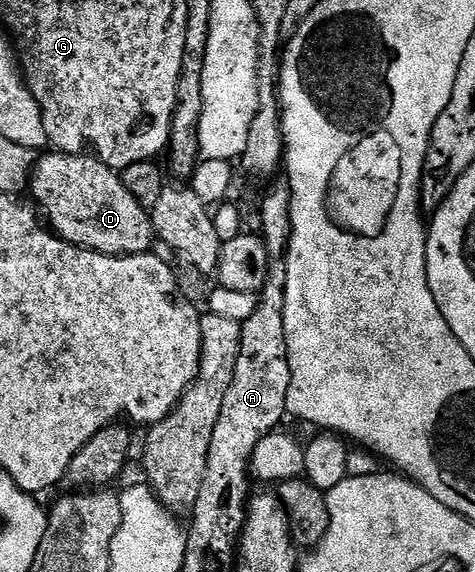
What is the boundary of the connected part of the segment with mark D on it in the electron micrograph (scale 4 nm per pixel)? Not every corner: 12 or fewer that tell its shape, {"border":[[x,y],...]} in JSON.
{"border":[[88,152],[45,153],[30,189],[56,237],[146,254],[151,213]]}

